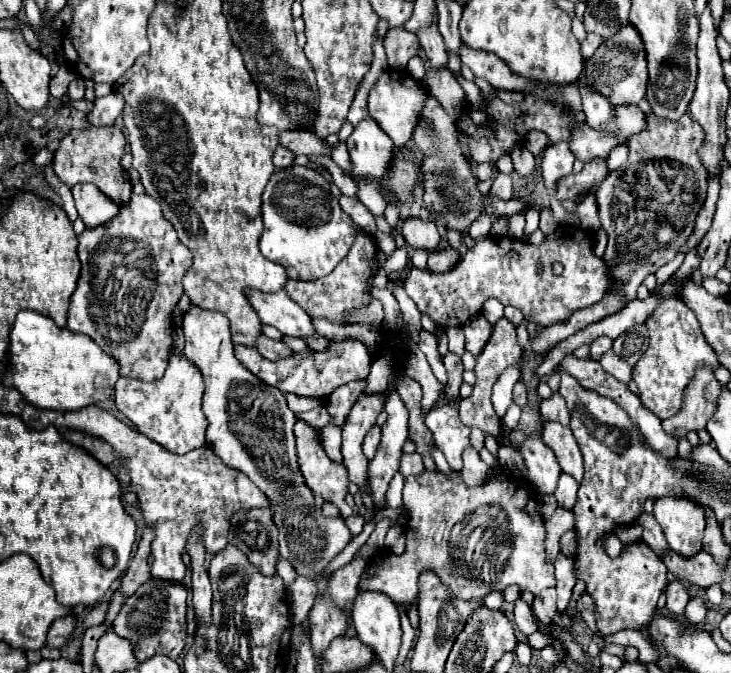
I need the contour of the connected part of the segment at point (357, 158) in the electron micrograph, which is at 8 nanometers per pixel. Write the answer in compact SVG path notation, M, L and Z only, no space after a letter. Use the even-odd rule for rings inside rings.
M366 116L356 126L346 144L354 164L354 178L372 176L380 180L380 176L386 174L394 144L372 116Z

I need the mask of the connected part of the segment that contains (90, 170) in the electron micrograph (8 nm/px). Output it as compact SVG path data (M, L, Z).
M100 126L100 128L86 128L86 130L72 130L68 136L60 140L60 148L54 152L54 172L56 176L68 184L92 182L96 184L110 200L118 206L124 206L132 196L132 182L128 172L122 168L120 160L126 152L126 136L116 126Z

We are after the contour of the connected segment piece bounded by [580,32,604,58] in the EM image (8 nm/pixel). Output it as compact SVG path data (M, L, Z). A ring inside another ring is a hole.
M588 34L580 44L582 44L582 54L586 56L586 58L590 58L596 50L598 50L598 46L604 42L604 38L602 36L598 36L598 34Z

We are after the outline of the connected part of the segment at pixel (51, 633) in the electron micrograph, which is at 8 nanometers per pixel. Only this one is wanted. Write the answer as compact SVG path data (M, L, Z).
M74 616L56 618L48 630L46 648L62 648L74 630Z

